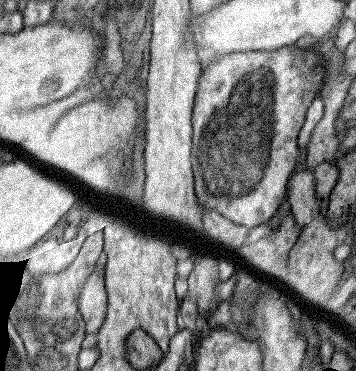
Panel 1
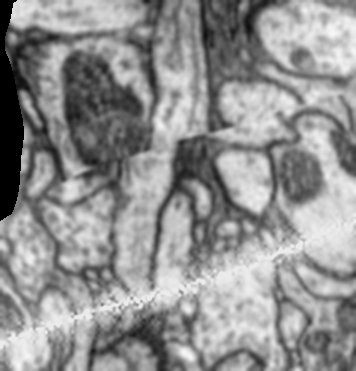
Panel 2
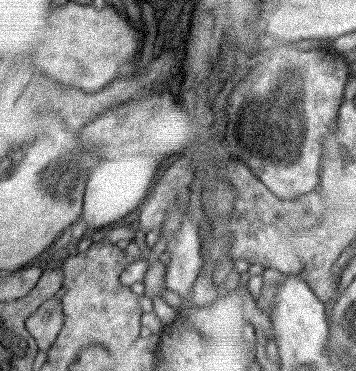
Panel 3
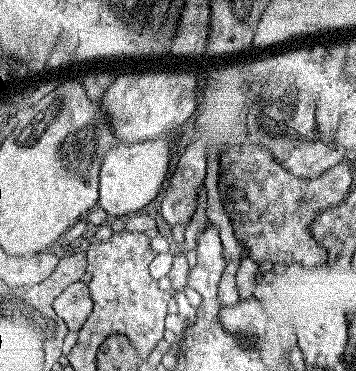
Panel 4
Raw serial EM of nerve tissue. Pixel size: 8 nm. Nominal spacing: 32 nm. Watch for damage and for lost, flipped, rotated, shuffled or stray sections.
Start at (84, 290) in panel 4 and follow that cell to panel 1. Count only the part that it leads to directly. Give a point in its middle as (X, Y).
(94, 306)

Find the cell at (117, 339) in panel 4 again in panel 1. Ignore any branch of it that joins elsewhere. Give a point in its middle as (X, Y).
(144, 353)

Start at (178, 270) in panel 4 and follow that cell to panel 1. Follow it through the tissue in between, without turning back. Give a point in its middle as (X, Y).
(205, 284)

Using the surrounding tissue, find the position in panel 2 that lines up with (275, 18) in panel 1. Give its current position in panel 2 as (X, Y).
(65, 6)

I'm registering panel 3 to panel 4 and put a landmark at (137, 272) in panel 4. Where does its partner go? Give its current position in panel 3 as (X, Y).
(109, 282)

